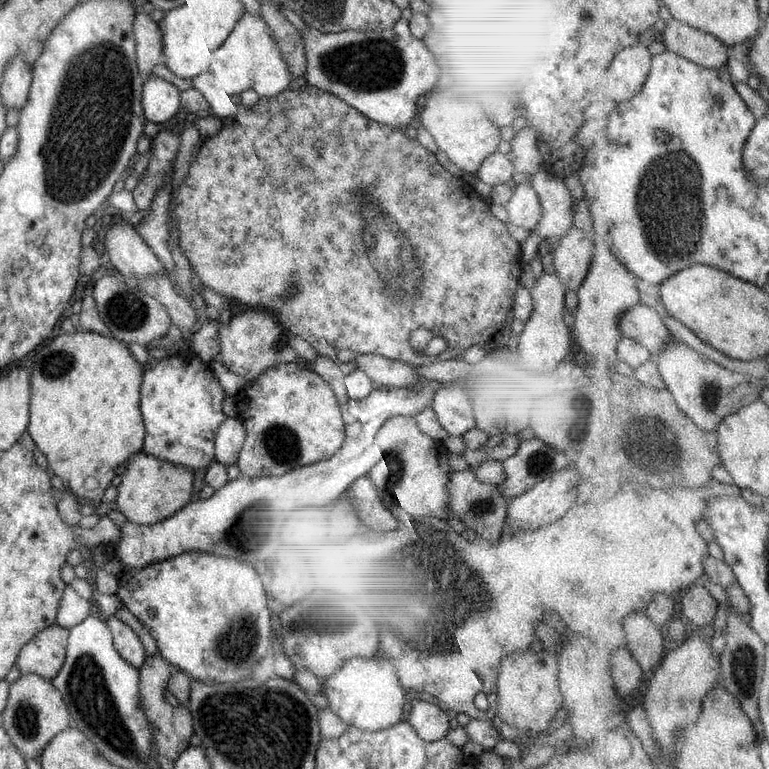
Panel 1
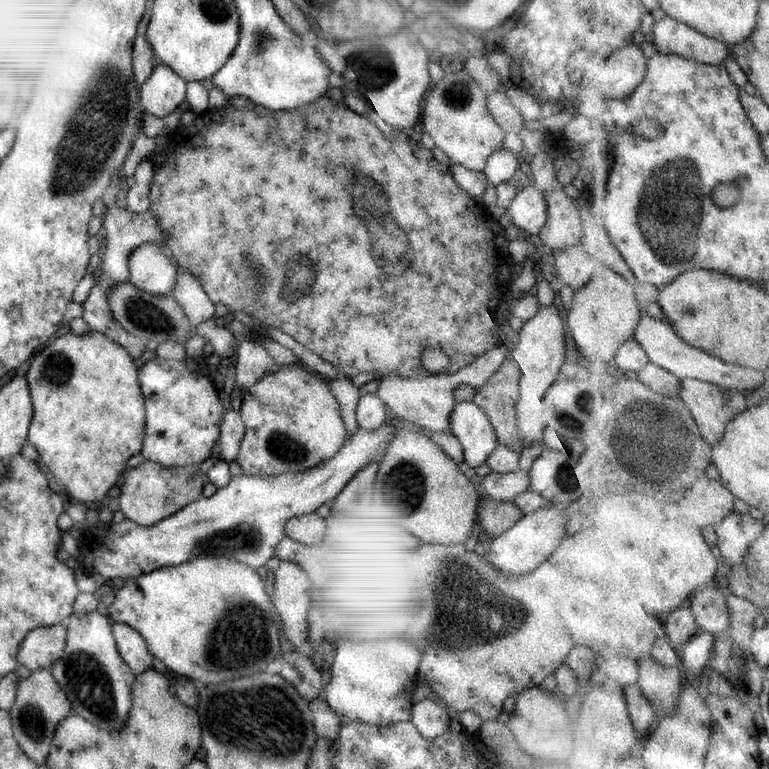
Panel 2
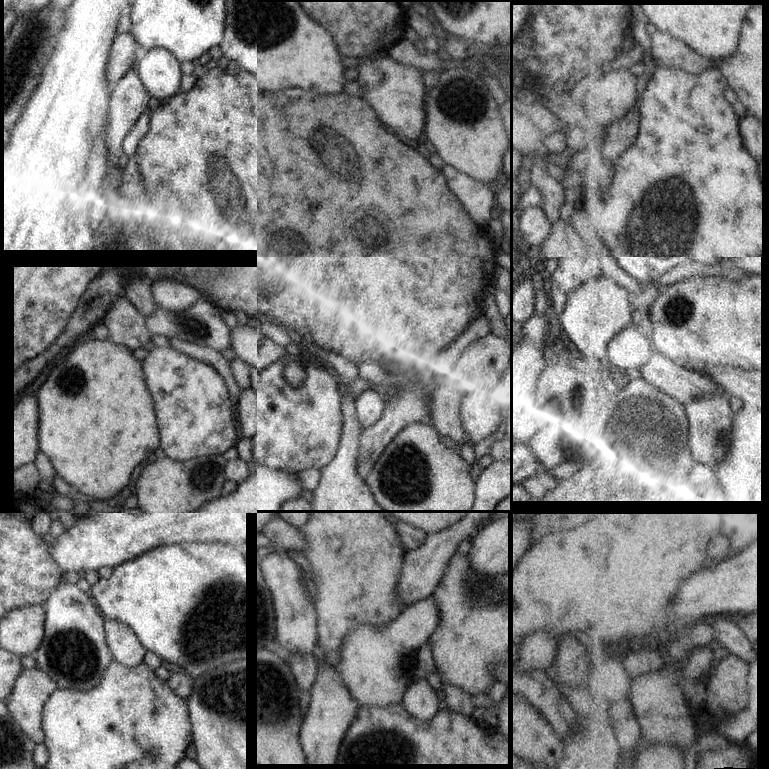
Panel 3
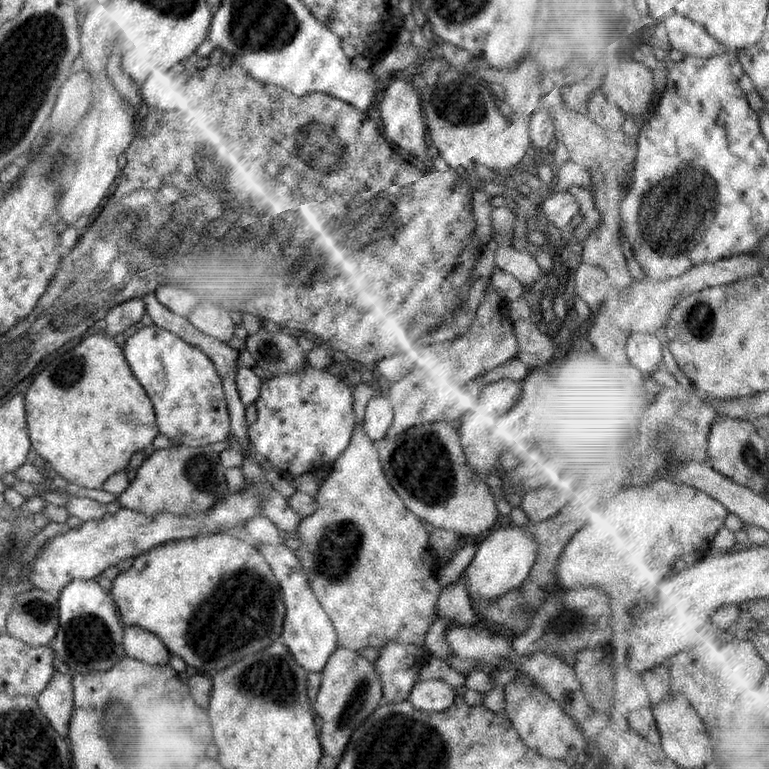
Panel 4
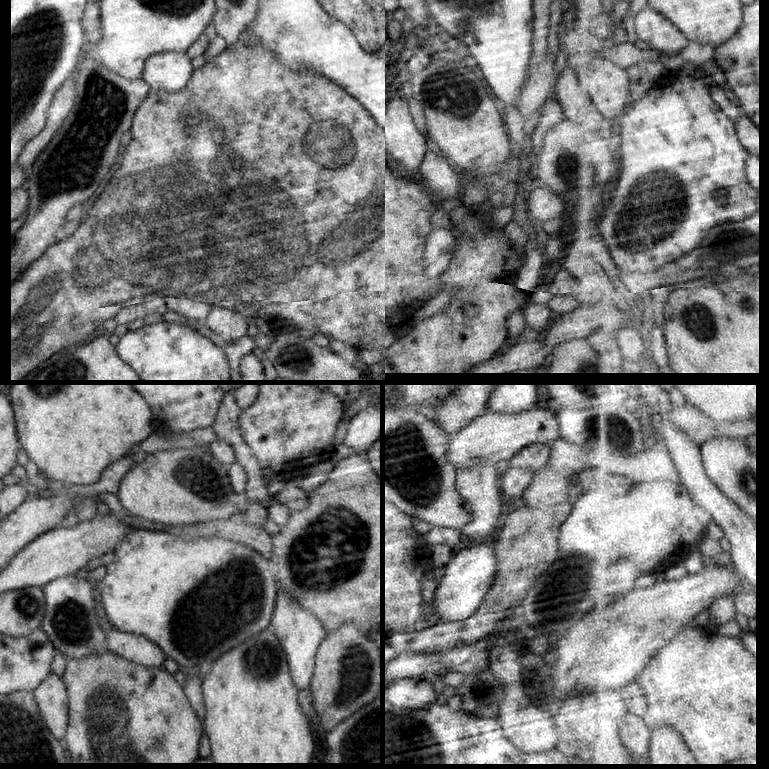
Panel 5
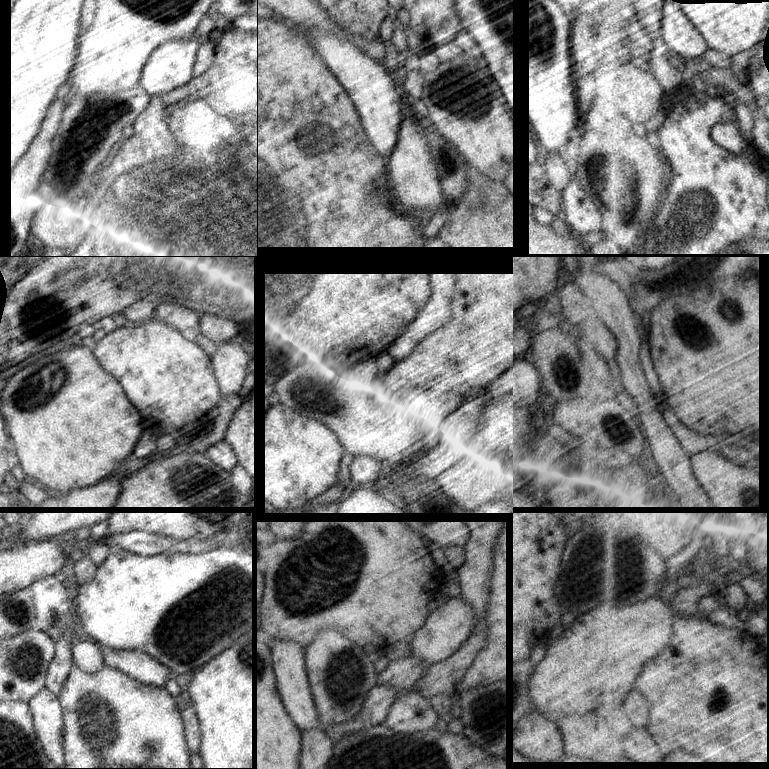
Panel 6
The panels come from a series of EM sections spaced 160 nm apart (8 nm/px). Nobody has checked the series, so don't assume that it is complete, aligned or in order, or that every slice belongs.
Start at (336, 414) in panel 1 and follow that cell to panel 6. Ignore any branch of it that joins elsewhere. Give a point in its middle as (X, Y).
(287, 459)

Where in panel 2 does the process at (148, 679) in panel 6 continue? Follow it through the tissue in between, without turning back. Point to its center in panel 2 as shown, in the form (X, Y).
(134, 653)

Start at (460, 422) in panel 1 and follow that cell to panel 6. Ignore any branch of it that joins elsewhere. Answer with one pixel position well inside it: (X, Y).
(519, 383)

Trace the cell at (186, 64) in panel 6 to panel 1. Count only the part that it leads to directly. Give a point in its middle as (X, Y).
(160, 100)

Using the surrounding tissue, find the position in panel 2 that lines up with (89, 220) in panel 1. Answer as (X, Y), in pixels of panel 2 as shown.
(91, 221)

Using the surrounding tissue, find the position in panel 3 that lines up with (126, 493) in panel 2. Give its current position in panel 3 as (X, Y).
(140, 494)

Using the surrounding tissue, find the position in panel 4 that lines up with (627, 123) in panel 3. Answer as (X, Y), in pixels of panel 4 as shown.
(646, 111)

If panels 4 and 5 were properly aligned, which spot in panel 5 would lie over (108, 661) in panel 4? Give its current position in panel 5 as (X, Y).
(100, 655)

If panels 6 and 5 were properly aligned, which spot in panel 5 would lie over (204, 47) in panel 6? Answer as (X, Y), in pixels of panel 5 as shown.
(200, 47)

